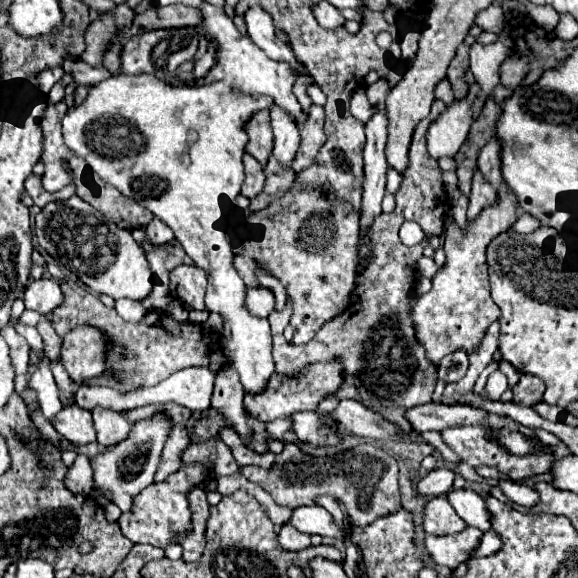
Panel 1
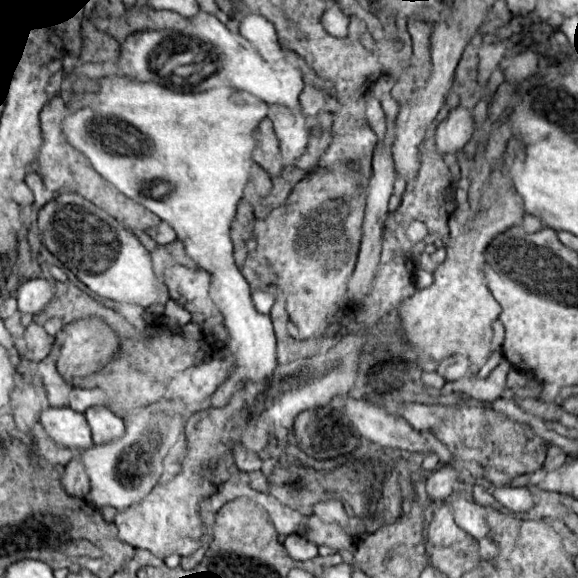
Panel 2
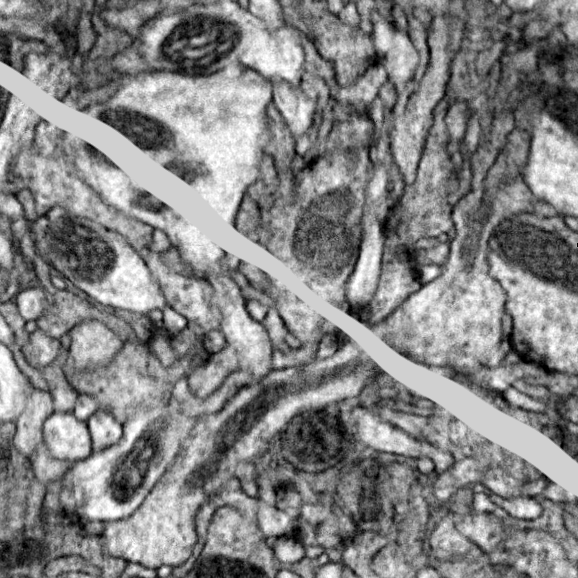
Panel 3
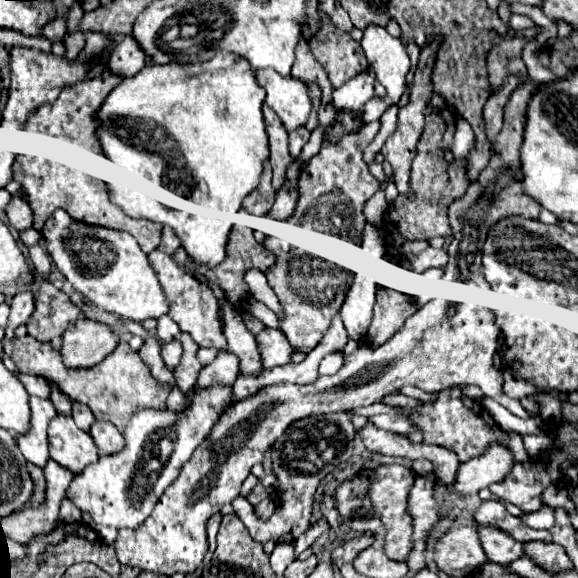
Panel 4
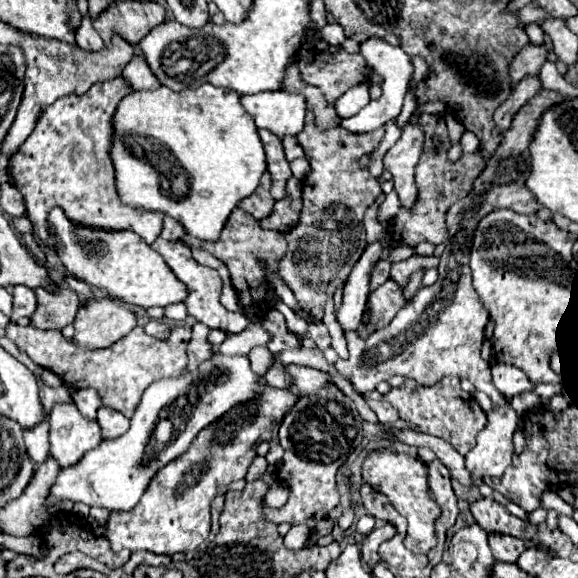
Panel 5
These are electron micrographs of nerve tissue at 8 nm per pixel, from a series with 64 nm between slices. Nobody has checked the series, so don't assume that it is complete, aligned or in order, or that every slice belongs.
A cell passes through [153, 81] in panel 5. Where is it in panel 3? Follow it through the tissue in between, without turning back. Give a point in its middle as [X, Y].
[125, 63]

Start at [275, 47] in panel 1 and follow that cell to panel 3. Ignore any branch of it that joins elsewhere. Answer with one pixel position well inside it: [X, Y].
[262, 4]

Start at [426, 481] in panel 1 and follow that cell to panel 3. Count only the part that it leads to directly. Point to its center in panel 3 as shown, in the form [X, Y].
[463, 473]

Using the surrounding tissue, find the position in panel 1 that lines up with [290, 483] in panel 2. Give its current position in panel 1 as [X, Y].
[286, 477]

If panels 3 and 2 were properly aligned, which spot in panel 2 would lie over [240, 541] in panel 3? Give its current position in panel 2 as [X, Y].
[251, 537]

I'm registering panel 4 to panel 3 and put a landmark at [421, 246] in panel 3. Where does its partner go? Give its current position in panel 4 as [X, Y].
[417, 248]

